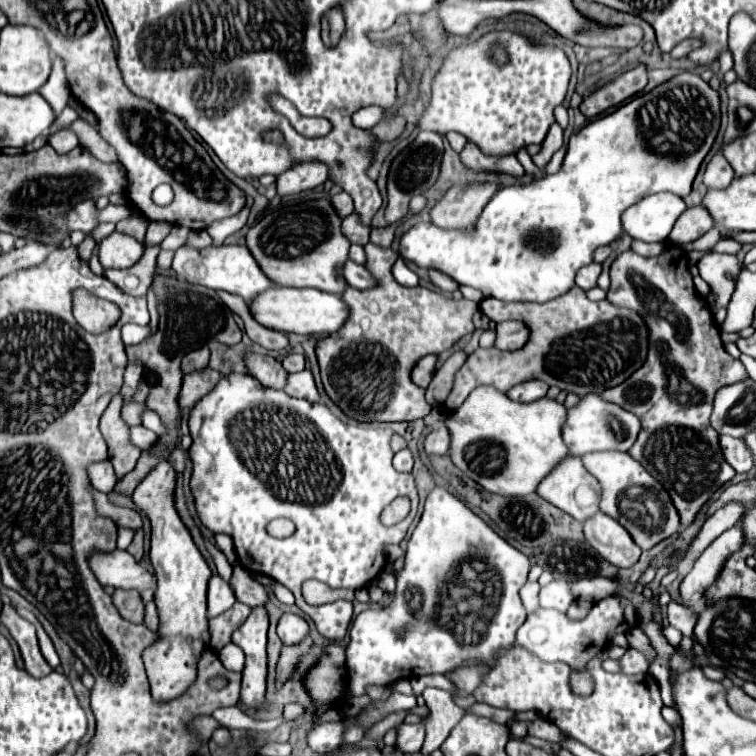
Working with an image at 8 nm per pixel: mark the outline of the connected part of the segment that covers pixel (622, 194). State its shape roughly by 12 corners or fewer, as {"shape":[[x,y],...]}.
{"shape":[[684,71],[400,255],[484,297],[576,285],[630,205],[690,193],[718,93]]}

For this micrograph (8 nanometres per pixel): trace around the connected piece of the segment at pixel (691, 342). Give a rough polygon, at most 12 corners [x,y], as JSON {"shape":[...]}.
{"shape":[[620,253],[606,299],[648,357],[602,399],[686,529],[736,475],[710,425],[744,381],[686,253]]}

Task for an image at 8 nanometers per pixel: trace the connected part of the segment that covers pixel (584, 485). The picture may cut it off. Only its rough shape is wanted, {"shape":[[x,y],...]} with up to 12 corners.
{"shape":[[578,457],[562,461],[538,495],[580,523],[602,489]]}

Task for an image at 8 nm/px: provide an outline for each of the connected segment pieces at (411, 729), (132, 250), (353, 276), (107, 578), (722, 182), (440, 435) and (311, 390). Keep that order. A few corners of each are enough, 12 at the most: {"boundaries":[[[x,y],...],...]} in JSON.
{"boundaries":[[[426,719],[398,725],[396,745],[404,753],[420,751]],[[114,231],[100,241],[104,269],[128,269],[144,245]],[[346,263],[346,281],[360,291],[378,285],[366,267]],[[128,551],[94,553],[102,585],[150,589],[148,573]],[[722,153],[704,171],[708,189],[726,189],[734,171]],[[438,425],[424,441],[428,455],[450,451],[450,431]],[[308,369],[292,373],[286,385],[290,397],[320,403]]]}

